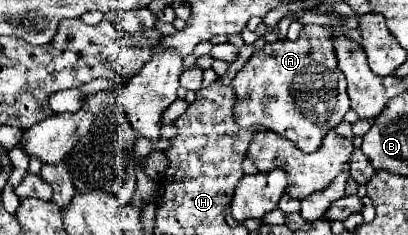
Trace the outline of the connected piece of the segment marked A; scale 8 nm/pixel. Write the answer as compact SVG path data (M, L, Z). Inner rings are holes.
M306 25L300 31L296 41L280 39L262 49L256 49L254 55L246 61L246 65L234 75L232 87L236 91L236 121L242 127L266 127L288 141L292 141L304 153L314 153L322 137L334 129L350 109L350 99L346 93L344 73L336 65L334 47L332 47L332 29L322 25Z

